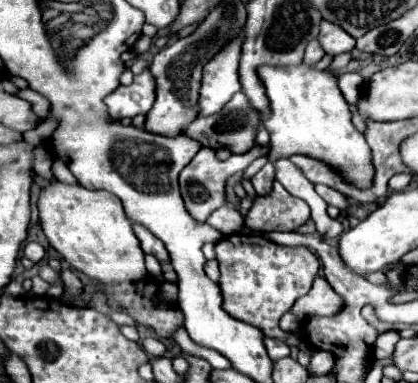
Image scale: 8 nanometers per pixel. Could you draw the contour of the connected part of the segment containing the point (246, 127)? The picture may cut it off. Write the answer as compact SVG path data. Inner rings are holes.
M243 93L233 95L233 99L215 115L209 117L197 117L193 123L189 123L183 131L183 135L189 135L197 139L203 147L213 147L213 149L229 149L231 153L245 153L255 145L255 133L261 127L261 117L253 107L249 105L247 97Z

